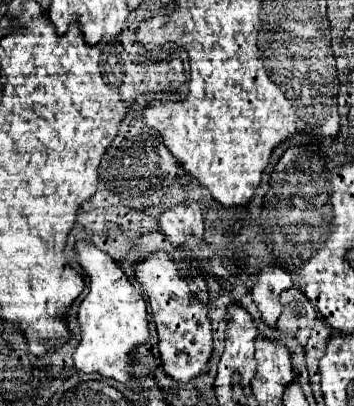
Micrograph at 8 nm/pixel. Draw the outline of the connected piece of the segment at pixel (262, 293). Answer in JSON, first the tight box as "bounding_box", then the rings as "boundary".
{"bounding_box":[251,267,283,327],"boundary":[[[269,267],[269,269],[273,269],[275,273],[259,273],[251,297],[261,313],[261,321],[269,327],[275,327],[279,313],[283,309],[279,303],[279,293],[283,291],[283,287],[279,285],[279,267]]]}

